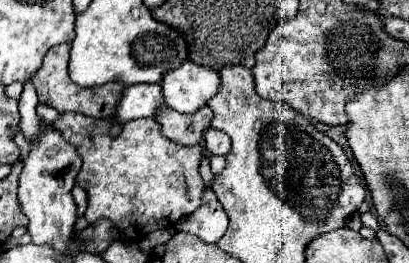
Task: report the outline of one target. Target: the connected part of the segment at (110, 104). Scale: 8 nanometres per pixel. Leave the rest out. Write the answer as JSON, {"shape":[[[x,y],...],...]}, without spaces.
{"shape":[[[69,43],[55,45],[47,51],[43,65],[35,75],[35,79],[37,79],[35,89],[37,89],[37,95],[39,95],[39,103],[49,105],[49,107],[57,109],[59,113],[73,111],[73,113],[81,113],[81,115],[95,117],[95,119],[113,117],[115,111],[117,111],[117,103],[121,101],[121,95],[123,95],[123,85],[121,83],[107,83],[107,85],[101,85],[101,87],[79,87],[79,85],[75,85],[69,79],[69,71],[67,71],[69,51],[71,51]]]}

